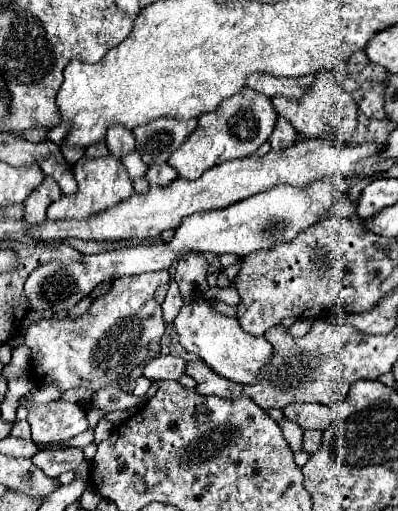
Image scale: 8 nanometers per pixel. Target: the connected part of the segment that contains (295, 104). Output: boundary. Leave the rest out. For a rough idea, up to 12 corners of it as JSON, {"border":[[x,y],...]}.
{"border":[[329,70],[271,102],[303,138],[353,132],[357,104]]}

